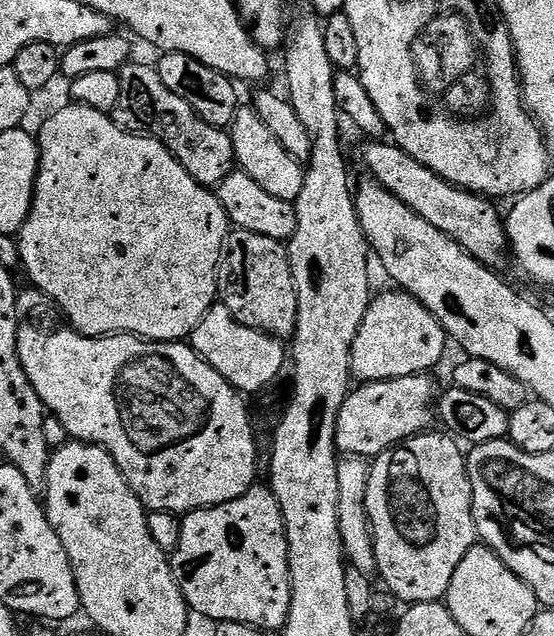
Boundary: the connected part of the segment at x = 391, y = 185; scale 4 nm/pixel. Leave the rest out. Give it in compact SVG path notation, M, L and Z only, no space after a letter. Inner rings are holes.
M370 140L362 150L362 162L370 169L369 177L379 182L392 196L396 196L412 212L424 216L432 228L440 228L444 236L448 236L460 248L482 263L483 266L499 268L508 262L508 243L506 241L506 223L503 215L493 201L483 198L481 194L473 194L471 190L462 190L451 182L445 182L432 168L424 168L420 160L412 160L408 152L386 140Z

